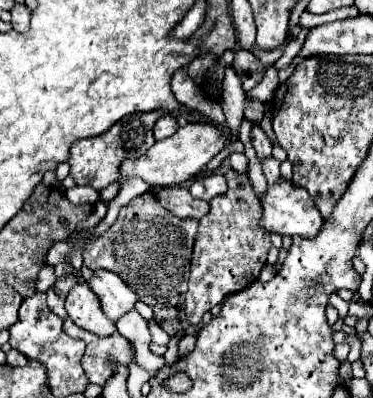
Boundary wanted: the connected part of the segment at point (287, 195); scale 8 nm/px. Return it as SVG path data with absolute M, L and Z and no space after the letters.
M277 182L277 186L269 186L267 194L261 198L261 206L263 206L263 218L261 218L261 226L267 232L279 234L279 236L301 236L301 238L315 238L321 228L323 228L323 218L313 202L313 198L309 198L307 190L299 190L295 188L291 182Z

